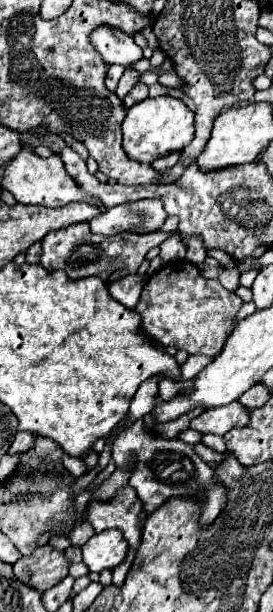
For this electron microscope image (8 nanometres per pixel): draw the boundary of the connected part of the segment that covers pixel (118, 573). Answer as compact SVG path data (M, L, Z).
M129 548L128 555L126 559L124 560L124 563L121 563L118 567L115 567L112 571L112 584L120 587L128 574L128 571L130 570L130 567L132 566L132 561L134 560L134 557L136 555L136 550Z

